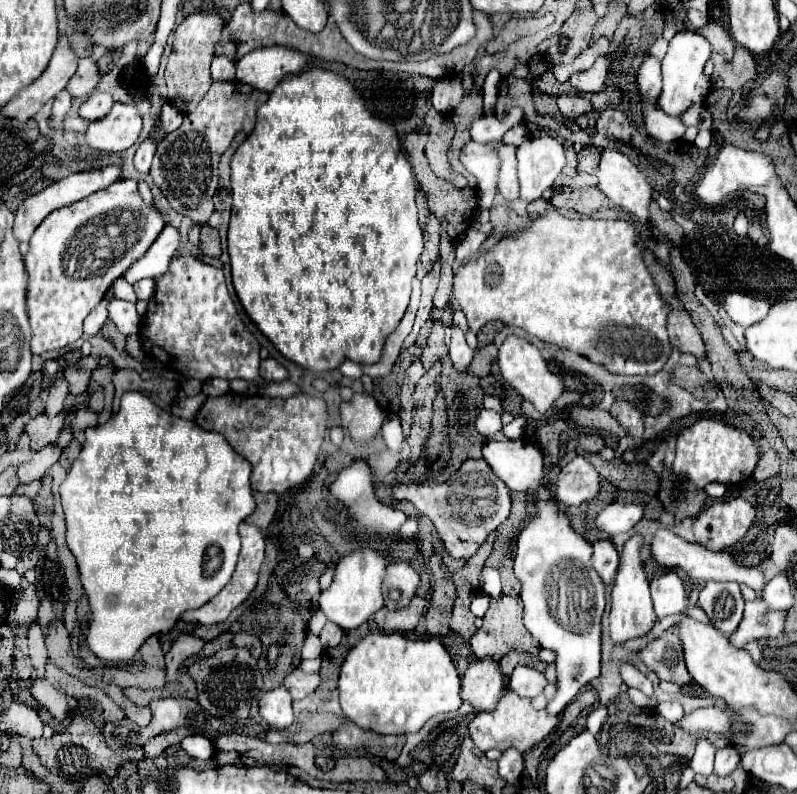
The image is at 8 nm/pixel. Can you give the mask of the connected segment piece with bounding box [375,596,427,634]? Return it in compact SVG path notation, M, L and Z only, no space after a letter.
M415 596L411 600L411 604L401 608L401 610L387 610L387 608L379 610L375 614L375 622L385 634L415 630L419 618L425 614L425 608L427 608L427 602L419 596Z

